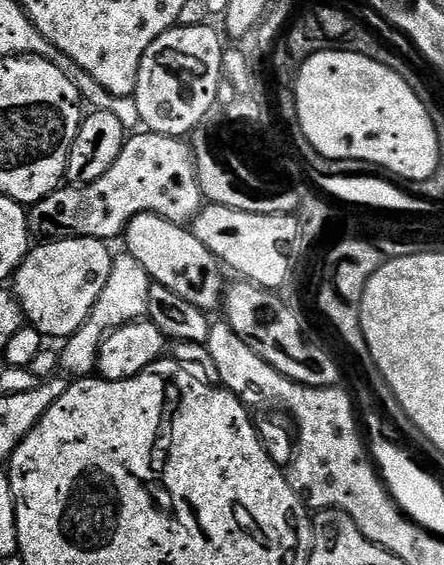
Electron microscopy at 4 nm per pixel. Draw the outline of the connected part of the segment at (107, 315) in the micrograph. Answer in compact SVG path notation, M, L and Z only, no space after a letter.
M129 252L119 253L112 264L112 272L108 272L108 284L104 284L104 292L100 292L100 300L92 308L88 320L71 338L65 339L60 350L60 366L70 376L90 376L97 367L98 350L113 330L146 318L148 308L148 292L152 280L148 272L144 272L144 264L136 260Z

